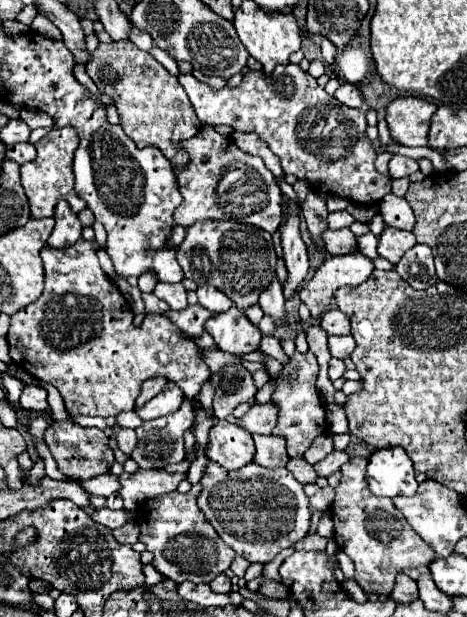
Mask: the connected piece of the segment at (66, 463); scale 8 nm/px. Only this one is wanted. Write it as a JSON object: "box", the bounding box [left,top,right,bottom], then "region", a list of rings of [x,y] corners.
{"box":[44,420,114,480],"region":[[[54,420],[44,432],[44,442],[50,448],[58,464],[58,470],[74,480],[88,480],[88,478],[106,474],[114,464],[114,454],[112,454],[112,448],[108,446],[108,436],[100,428],[82,428],[68,420],[62,420],[62,422]]]}

